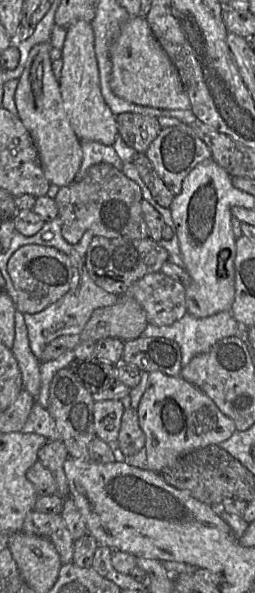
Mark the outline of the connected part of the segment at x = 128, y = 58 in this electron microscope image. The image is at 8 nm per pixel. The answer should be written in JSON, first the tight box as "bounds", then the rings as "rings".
{"bounds":[110,17,190,110],"rings":[[[130,17],[110,47],[110,86],[118,97],[137,105],[161,109],[188,110],[190,99],[178,71],[153,34],[144,17]]]}

